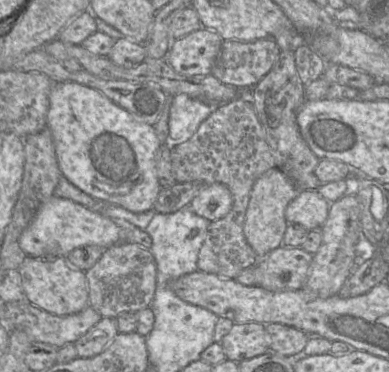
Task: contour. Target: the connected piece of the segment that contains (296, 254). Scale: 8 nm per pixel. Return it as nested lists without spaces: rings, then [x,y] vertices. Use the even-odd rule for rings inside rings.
[[[281,245],[253,266],[256,285],[269,291],[302,289],[308,276],[313,255],[301,247]]]

